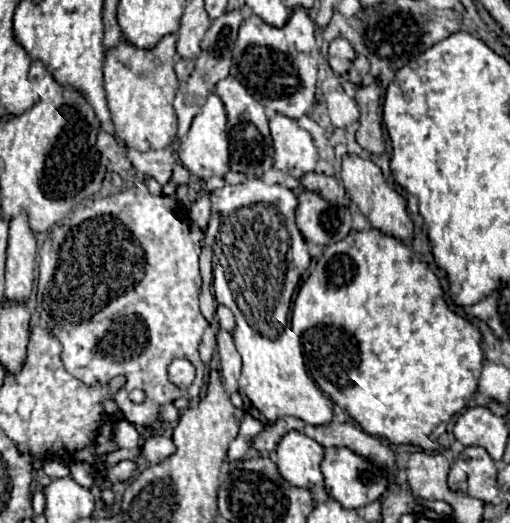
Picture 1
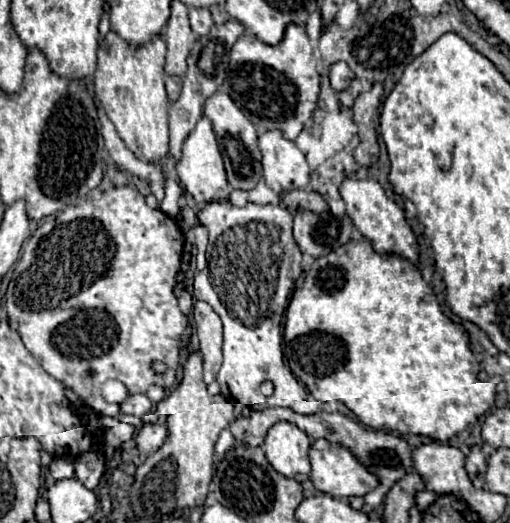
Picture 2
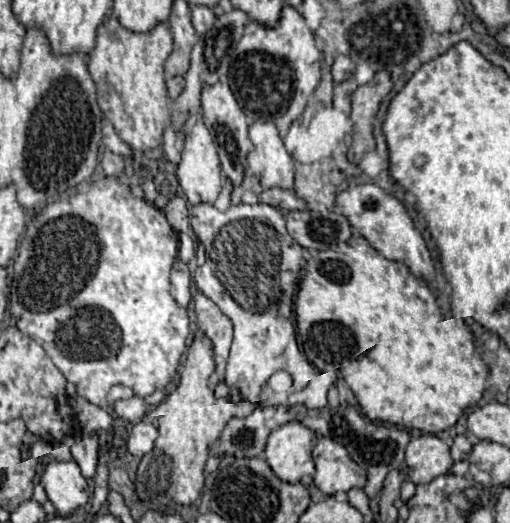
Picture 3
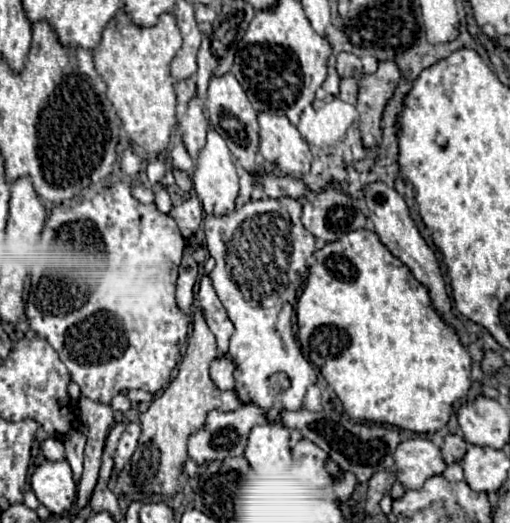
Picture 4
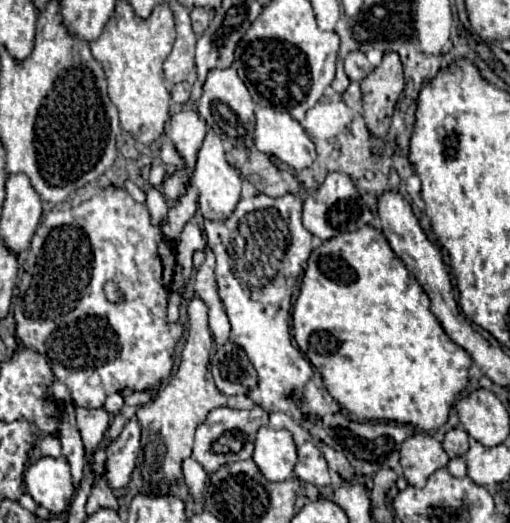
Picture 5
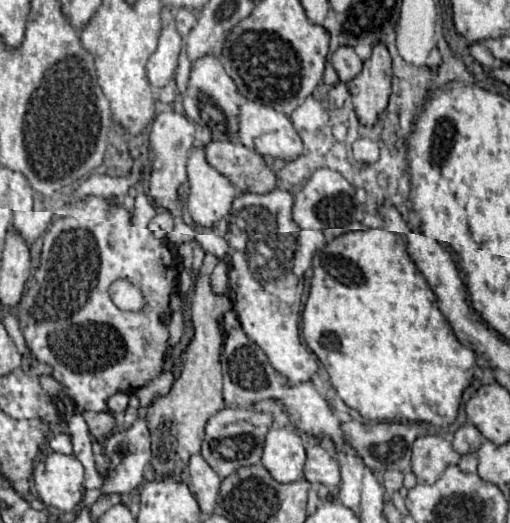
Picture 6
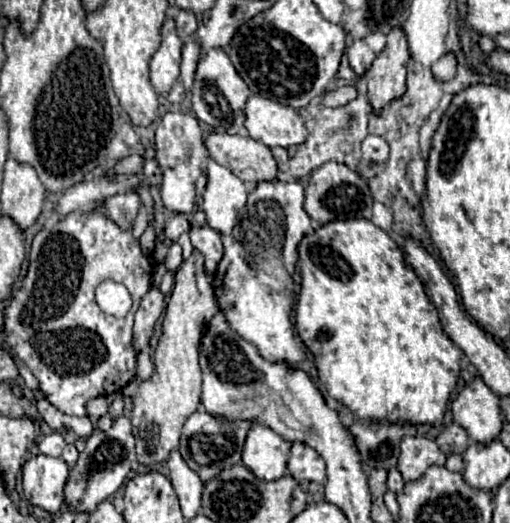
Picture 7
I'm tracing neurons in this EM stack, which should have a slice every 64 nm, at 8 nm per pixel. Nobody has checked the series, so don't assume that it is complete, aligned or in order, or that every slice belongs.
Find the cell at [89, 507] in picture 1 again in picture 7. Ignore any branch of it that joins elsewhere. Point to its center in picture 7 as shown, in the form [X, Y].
[44, 476]

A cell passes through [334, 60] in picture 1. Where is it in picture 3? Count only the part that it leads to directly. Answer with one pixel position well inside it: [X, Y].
[344, 68]

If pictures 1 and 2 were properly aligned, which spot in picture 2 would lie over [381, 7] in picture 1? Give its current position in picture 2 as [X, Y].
[376, 20]

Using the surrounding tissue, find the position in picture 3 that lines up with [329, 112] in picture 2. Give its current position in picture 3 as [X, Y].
[322, 110]

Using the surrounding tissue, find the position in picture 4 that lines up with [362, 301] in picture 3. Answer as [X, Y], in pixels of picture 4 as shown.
[367, 299]

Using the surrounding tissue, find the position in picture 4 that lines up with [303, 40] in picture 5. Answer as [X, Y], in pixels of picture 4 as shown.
[296, 39]

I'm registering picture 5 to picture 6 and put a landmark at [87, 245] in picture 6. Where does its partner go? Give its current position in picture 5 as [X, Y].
[76, 244]

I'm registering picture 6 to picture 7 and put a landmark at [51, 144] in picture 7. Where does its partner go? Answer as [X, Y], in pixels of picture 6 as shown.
[42, 144]

